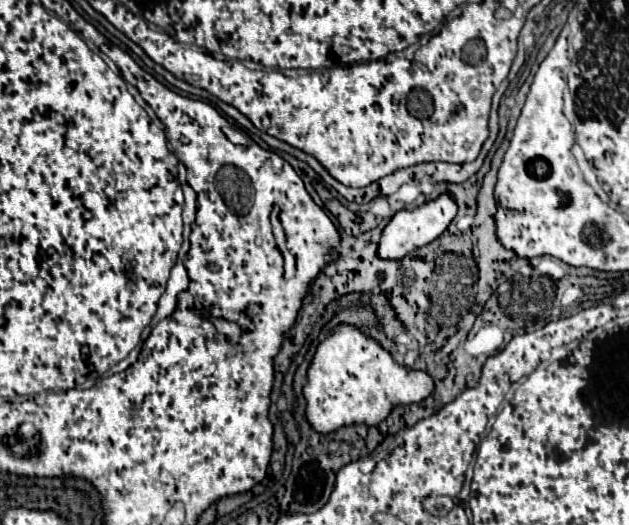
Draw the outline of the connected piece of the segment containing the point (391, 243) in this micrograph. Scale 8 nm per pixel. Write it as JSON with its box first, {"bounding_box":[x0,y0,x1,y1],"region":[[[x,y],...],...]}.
{"bounding_box":[377,192,457,260],"region":[[[449,192],[439,194],[435,200],[427,200],[425,204],[417,206],[415,210],[399,210],[391,218],[391,222],[387,224],[387,228],[379,240],[379,252],[377,252],[379,258],[401,260],[407,252],[421,248],[421,246],[427,246],[429,242],[433,242],[435,238],[439,238],[447,230],[447,226],[455,218],[455,214],[457,214],[457,202]]]}

